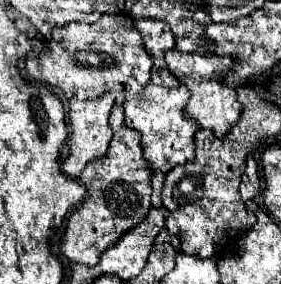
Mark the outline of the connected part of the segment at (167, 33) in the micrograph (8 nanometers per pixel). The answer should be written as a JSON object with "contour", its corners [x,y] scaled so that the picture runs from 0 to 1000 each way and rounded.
{"contour":[[[484,70],[484,99],[498,106],[512,169],[541,211],[584,211],[591,176],[619,169],[619,120],[598,85],[569,70]]]}

